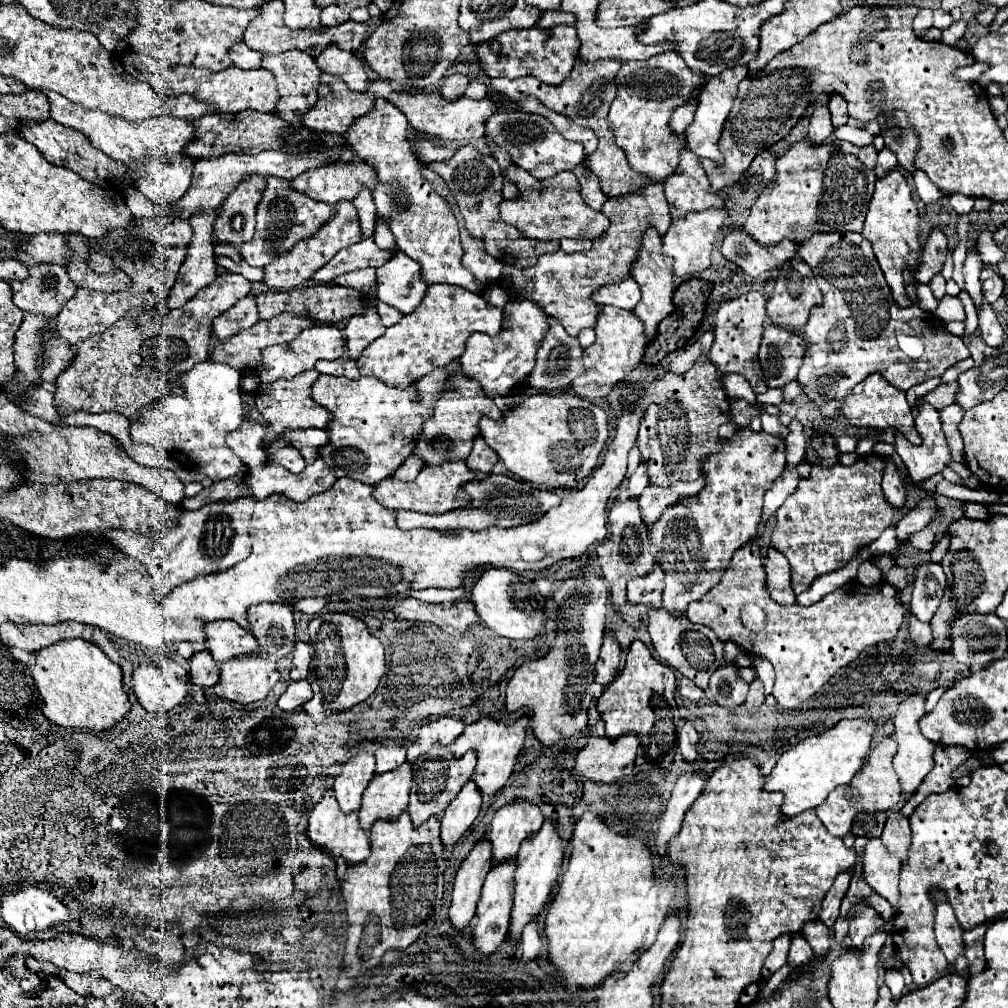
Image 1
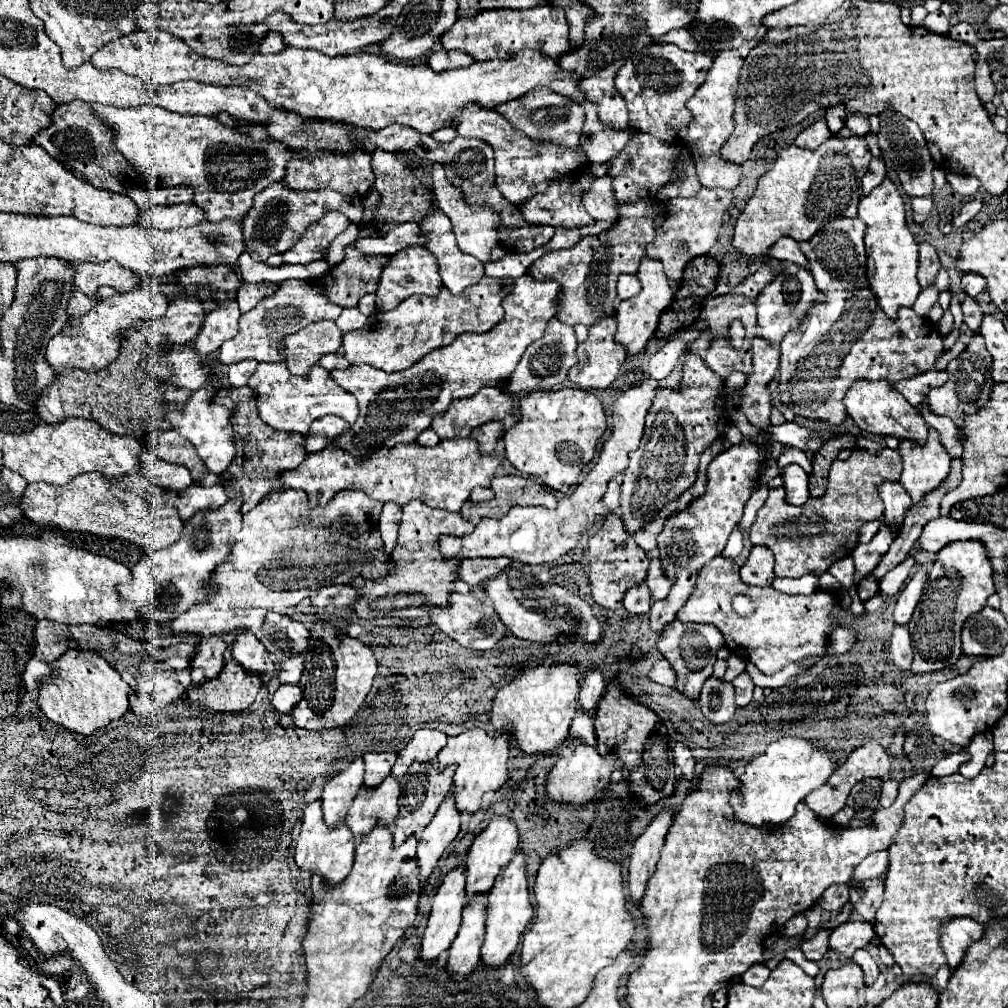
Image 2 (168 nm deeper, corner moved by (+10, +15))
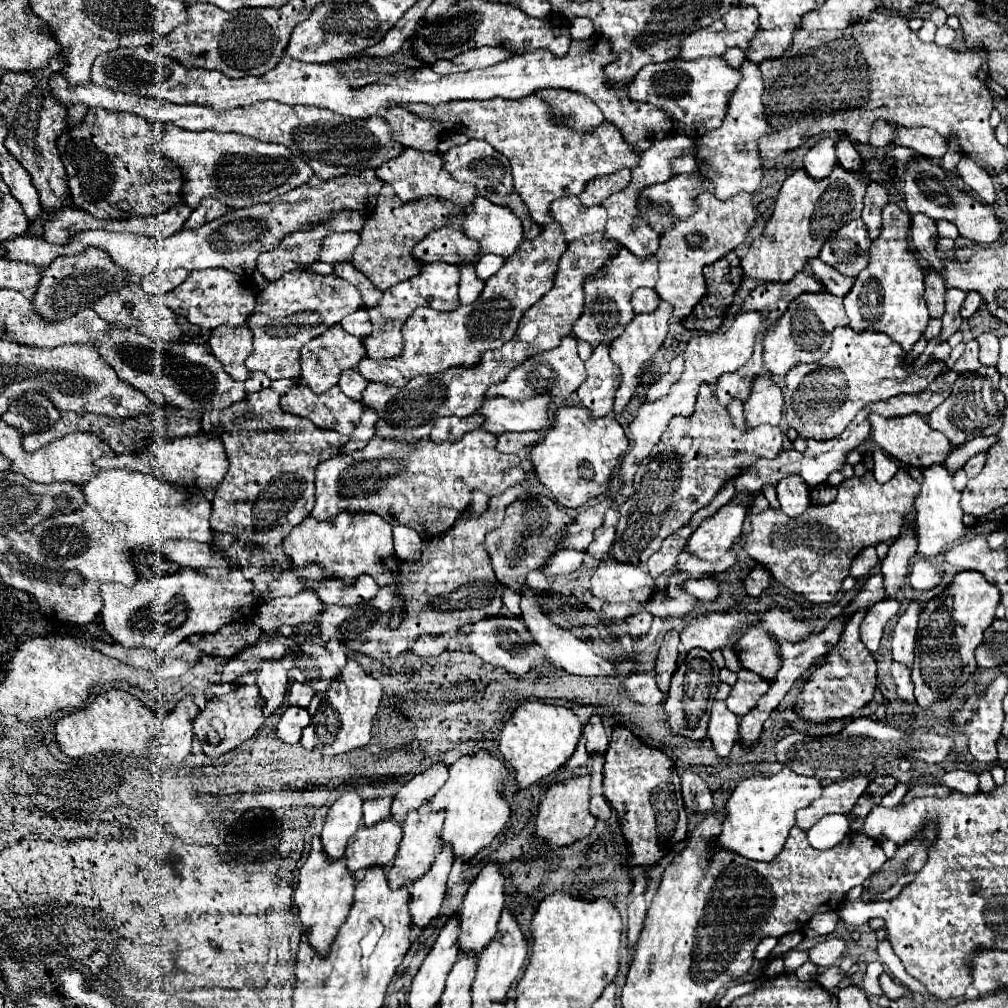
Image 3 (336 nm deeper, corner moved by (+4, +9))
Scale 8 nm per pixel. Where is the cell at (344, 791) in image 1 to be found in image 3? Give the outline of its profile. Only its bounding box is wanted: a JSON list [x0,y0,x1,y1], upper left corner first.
[322,790,362,858]

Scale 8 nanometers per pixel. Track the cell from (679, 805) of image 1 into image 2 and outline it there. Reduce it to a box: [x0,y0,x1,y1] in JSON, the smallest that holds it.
[628,808,672,904]

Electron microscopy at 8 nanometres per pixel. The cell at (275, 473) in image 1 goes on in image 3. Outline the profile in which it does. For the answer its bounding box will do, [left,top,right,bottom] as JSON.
[312,430,524,540]

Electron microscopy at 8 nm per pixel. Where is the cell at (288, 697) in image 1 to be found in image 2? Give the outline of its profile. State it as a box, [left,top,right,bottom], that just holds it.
[272,684,302,714]

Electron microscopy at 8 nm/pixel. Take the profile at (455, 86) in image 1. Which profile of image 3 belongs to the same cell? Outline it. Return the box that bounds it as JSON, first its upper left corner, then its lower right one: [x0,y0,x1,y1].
[430,46,510,74]

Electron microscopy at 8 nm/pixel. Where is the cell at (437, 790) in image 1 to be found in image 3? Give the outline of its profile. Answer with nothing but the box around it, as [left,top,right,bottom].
[388,802,442,888]

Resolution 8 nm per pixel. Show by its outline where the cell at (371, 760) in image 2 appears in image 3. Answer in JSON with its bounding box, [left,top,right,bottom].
[364,796,392,826]

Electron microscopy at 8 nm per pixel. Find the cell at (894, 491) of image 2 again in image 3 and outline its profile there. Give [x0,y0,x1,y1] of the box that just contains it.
[882,522,918,598]

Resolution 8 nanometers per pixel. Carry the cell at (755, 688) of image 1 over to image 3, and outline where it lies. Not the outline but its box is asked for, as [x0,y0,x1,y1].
[726,668,770,716]

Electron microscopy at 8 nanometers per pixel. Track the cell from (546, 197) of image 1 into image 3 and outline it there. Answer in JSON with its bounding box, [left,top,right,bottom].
[550,196,606,242]

